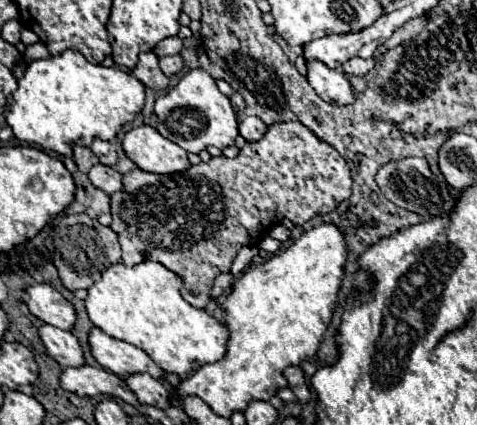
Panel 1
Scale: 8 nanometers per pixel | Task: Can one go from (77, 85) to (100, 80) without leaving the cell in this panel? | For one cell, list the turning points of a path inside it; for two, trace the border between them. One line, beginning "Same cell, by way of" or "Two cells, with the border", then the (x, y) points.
Same cell, by way of (89, 80)

